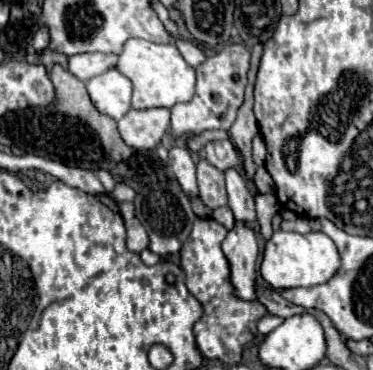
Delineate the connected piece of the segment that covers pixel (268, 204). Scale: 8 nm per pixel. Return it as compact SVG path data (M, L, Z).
M268 193L268 195L258 195L256 197L256 213L258 213L258 225L260 225L260 233L264 235L264 239L268 239L272 235L272 215L280 209L278 199Z

